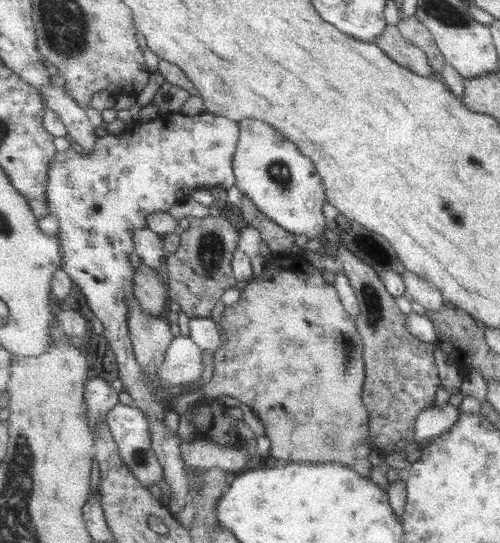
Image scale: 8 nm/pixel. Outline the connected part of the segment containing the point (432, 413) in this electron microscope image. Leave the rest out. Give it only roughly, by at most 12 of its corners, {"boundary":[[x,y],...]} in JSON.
{"boundary":[[432,404],[415,419],[415,442],[451,430],[460,409]]}

